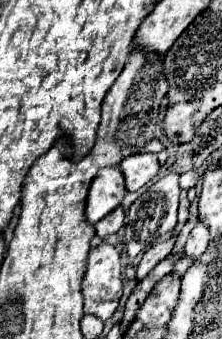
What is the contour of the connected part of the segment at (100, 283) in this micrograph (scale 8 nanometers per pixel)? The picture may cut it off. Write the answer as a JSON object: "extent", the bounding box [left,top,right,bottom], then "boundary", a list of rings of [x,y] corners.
{"extent":[83,243,123,321],"boundary":[[[101,243],[93,247],[87,261],[87,273],[83,277],[85,313],[109,321],[119,307],[123,295],[123,277],[119,253],[113,245]]]}

